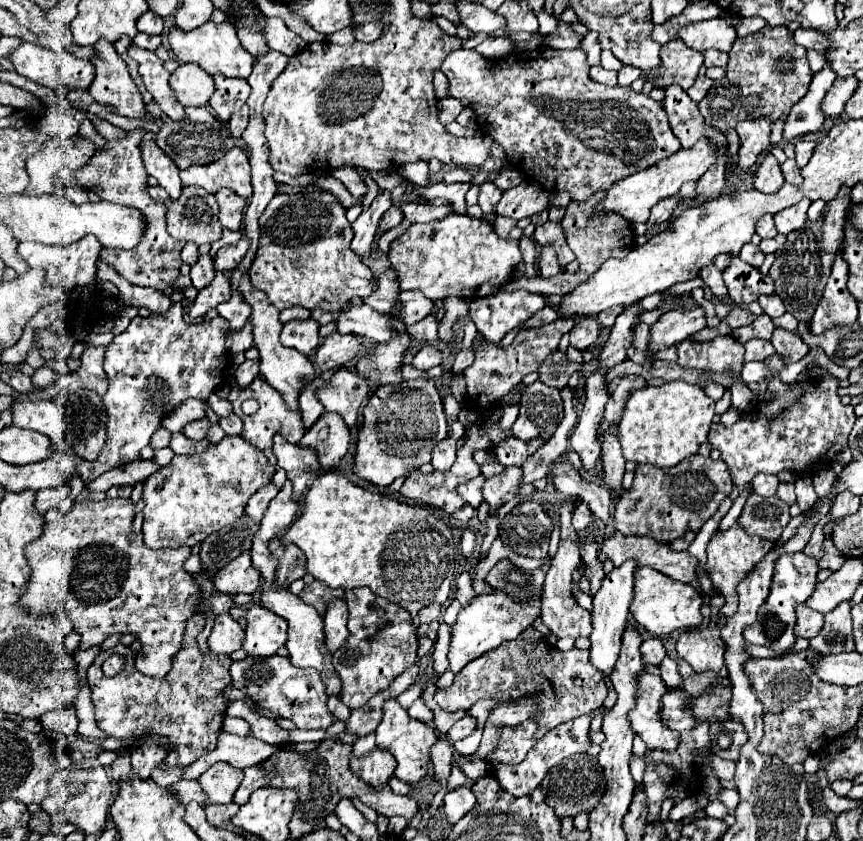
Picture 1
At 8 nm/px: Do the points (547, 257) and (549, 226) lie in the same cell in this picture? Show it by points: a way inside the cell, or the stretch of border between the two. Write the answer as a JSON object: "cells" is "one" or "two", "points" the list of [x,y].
{"cells":"two","points":[[538,248],[542,248],[543,246],[550,246],[554,248],[554,251],[556,251],[557,253],[557,260],[560,264],[561,272]]}

